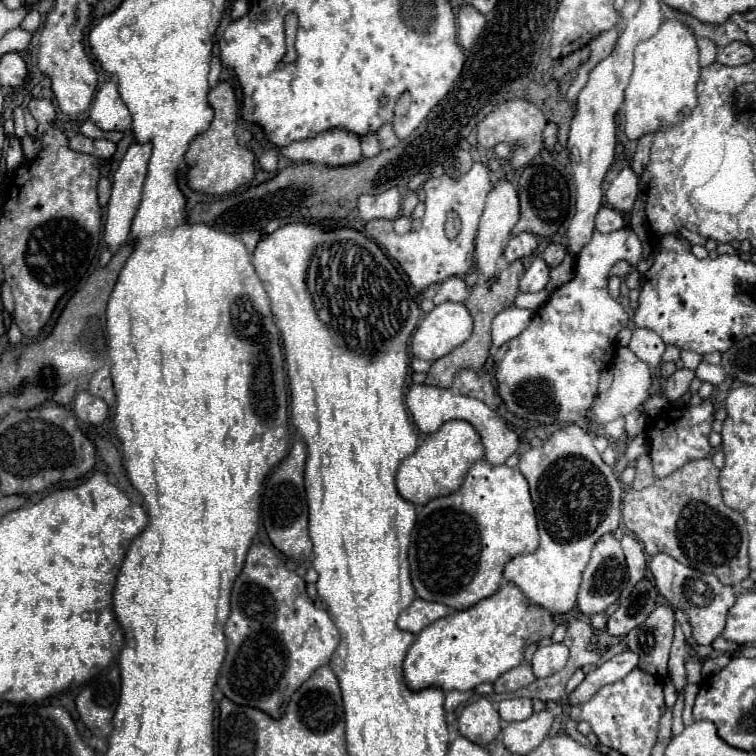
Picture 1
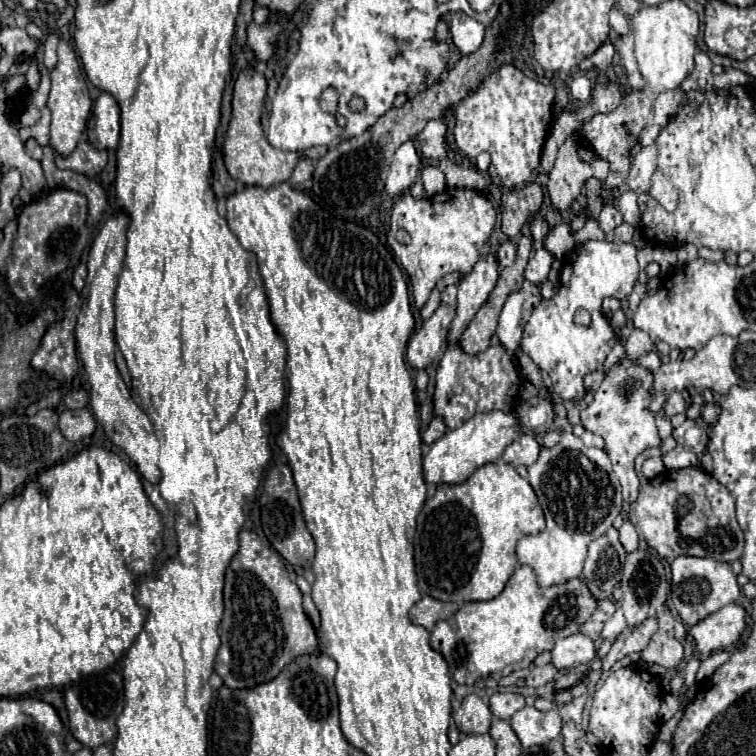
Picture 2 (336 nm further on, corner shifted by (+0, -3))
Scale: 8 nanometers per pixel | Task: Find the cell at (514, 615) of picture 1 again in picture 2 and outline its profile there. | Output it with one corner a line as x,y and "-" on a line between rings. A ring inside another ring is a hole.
520,566
502,594
486,602
466,602
452,618
438,622
430,634
430,646
444,656
458,684
473,685
477,678
499,678
527,667
540,652
552,650
558,632
560,638
576,634
596,606
582,578
562,586
540,588
534,570

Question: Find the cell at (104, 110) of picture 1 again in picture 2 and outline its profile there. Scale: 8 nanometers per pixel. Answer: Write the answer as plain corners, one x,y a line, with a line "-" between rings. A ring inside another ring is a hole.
102,92
87,123
88,141
99,150
112,150
120,140
120,106
112,94

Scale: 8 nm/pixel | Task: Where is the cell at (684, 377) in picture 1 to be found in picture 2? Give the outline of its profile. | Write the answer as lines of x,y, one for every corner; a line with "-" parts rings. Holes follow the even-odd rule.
672,392
672,394
668,396
666,404
664,404
664,414
666,414
668,418
672,418
672,416
676,416
676,414
684,412
684,410
686,410
686,402
684,402
682,394
678,394
678,392

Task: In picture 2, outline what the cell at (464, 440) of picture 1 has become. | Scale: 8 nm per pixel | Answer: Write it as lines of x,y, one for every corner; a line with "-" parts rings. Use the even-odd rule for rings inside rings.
500,410
484,412
472,416
466,424
456,430
448,430
440,440
436,440
430,452
422,458
422,470
428,484
462,484
466,478
474,474
484,464
496,462
504,448
512,444
522,434
520,424
512,414
504,414

